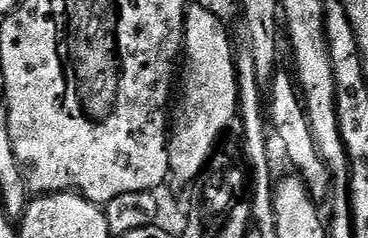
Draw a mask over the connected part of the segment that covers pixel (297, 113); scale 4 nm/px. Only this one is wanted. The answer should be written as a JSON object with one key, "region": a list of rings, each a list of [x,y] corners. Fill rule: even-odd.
{"region":[[[276,71],[269,81],[271,87],[271,102],[269,98],[269,122],[273,127],[274,135],[281,138],[285,146],[287,164],[292,168],[294,175],[303,179],[305,186],[311,191],[316,202],[323,202],[330,192],[333,192],[331,173],[327,171],[325,162],[317,150],[317,142],[313,142],[313,130],[309,126],[307,110],[303,106],[301,93],[290,71]]]}

